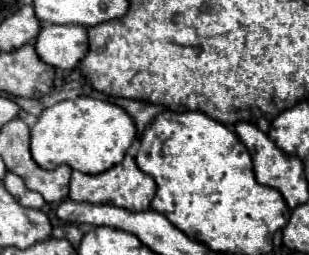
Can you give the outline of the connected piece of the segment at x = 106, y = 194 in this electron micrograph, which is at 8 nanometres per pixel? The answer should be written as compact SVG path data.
M126 156L120 164L112 166L100 174L82 174L72 172L70 178L70 194L68 198L74 202L90 202L90 204L112 204L118 208L126 208L130 212L142 212L150 208L150 202L156 194L156 182L152 176L144 174L132 156Z

